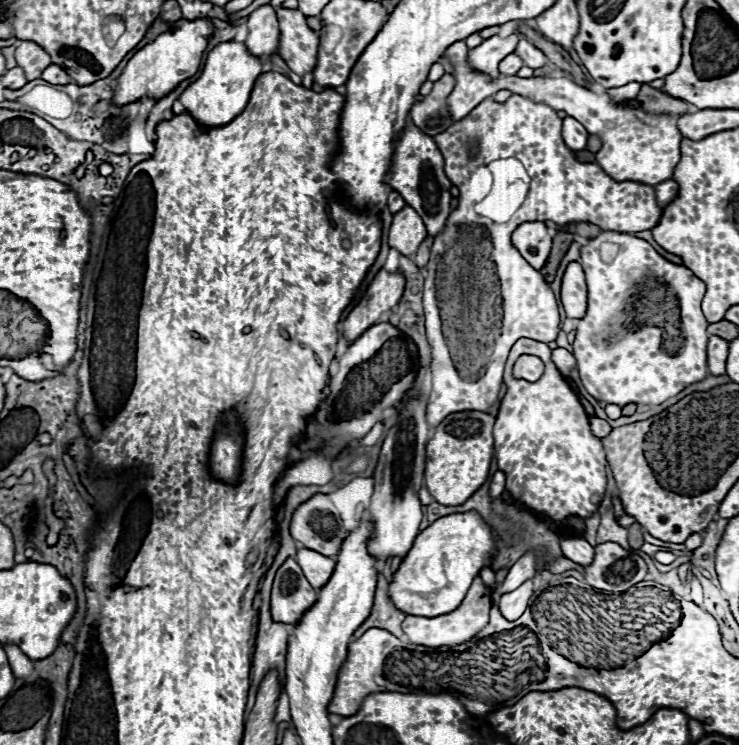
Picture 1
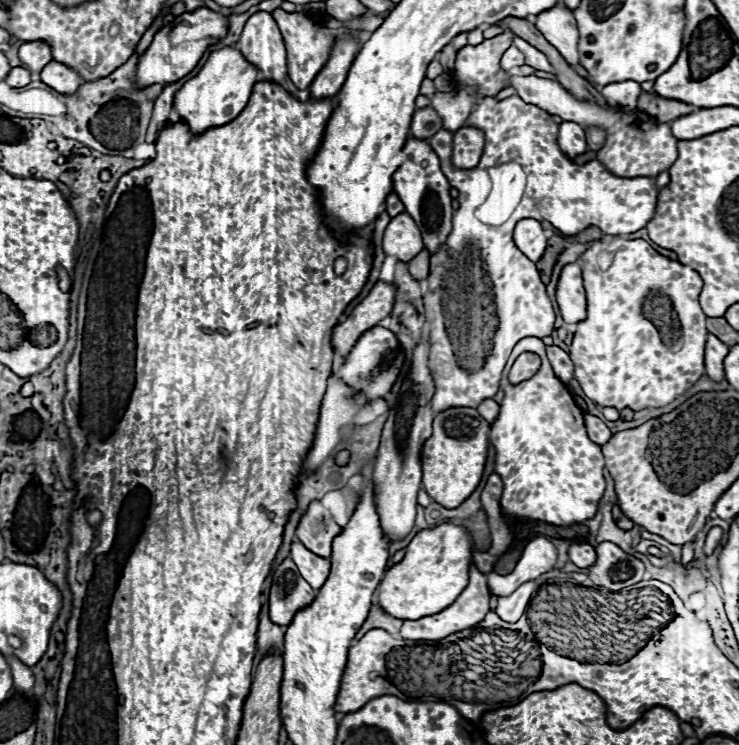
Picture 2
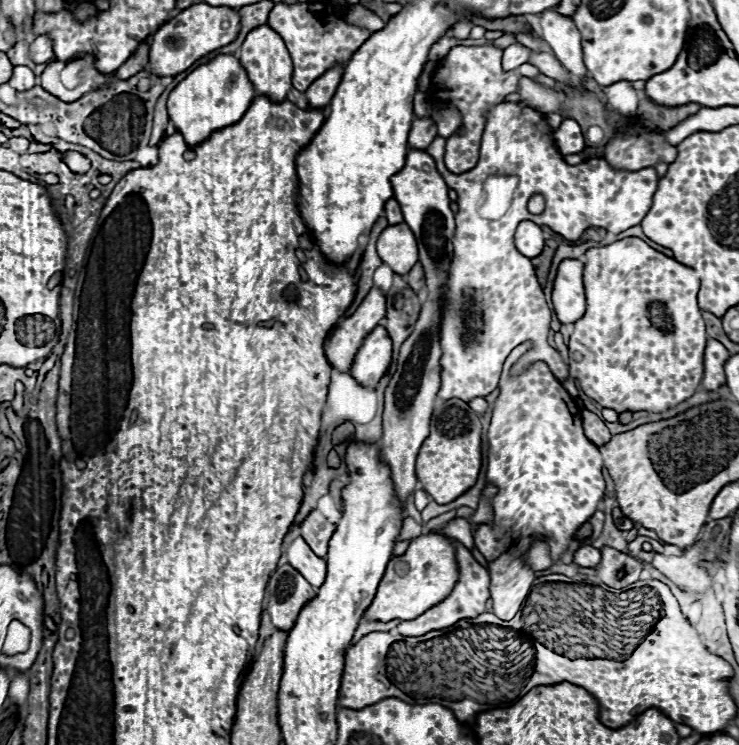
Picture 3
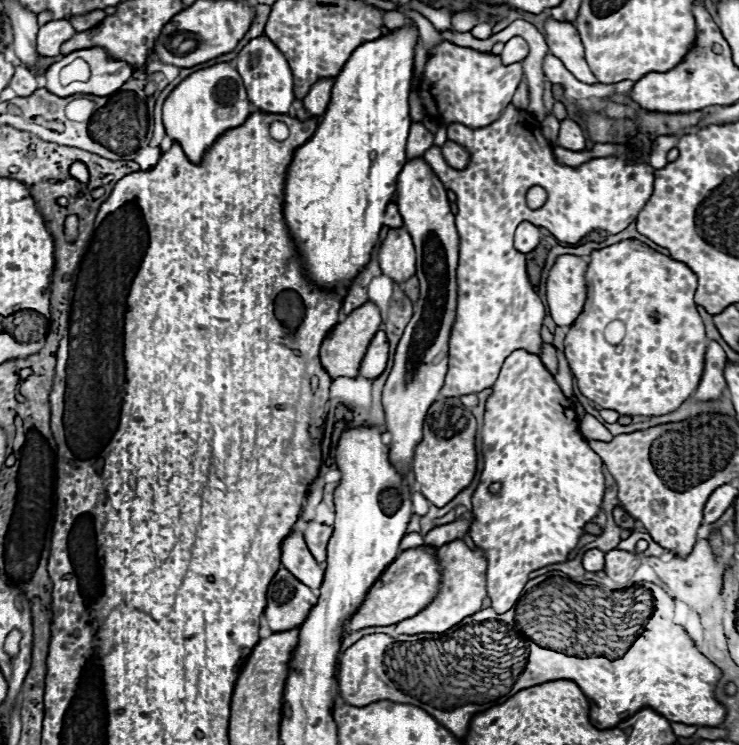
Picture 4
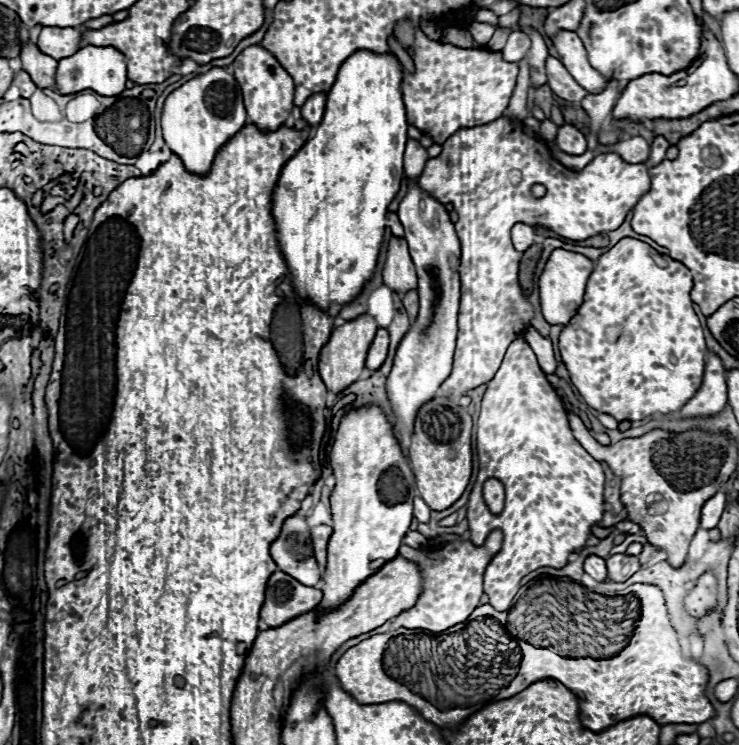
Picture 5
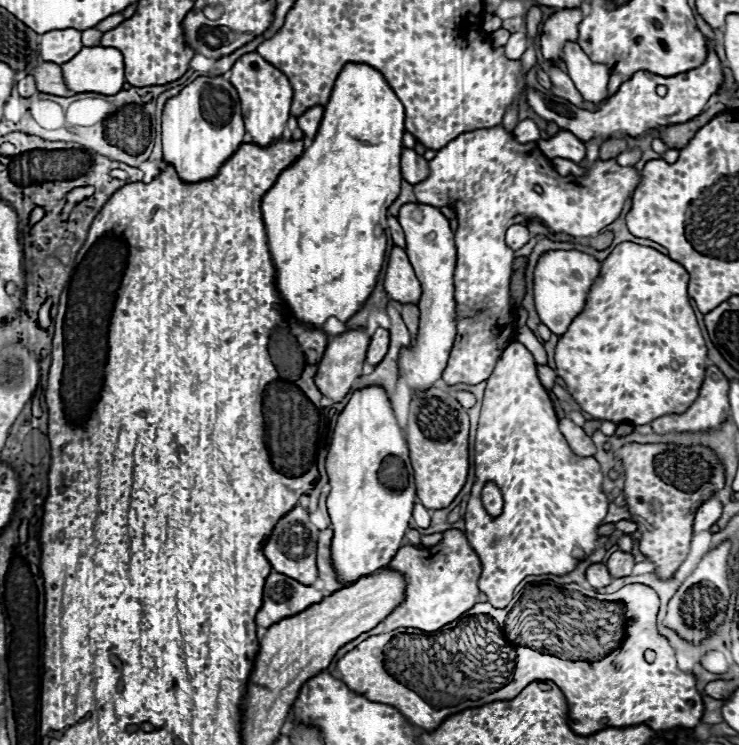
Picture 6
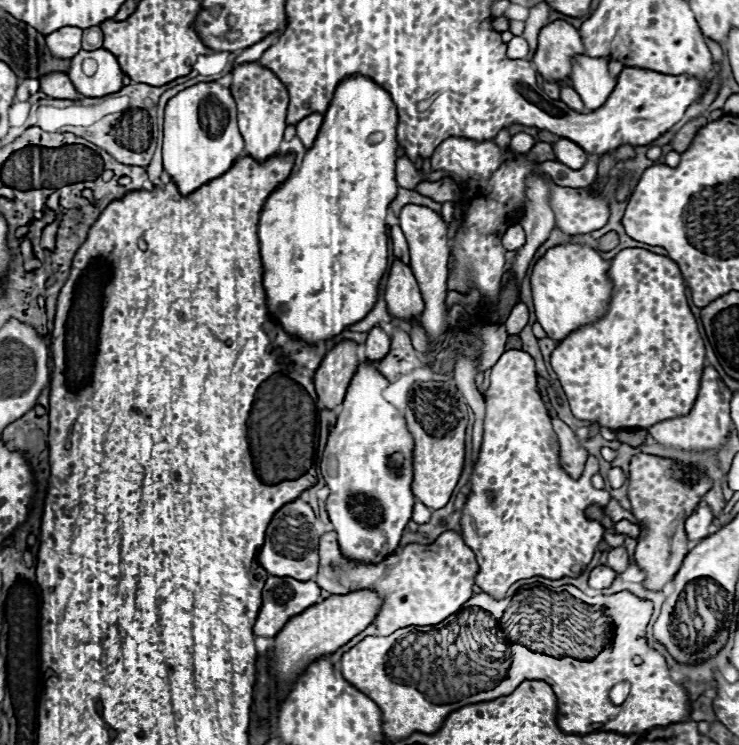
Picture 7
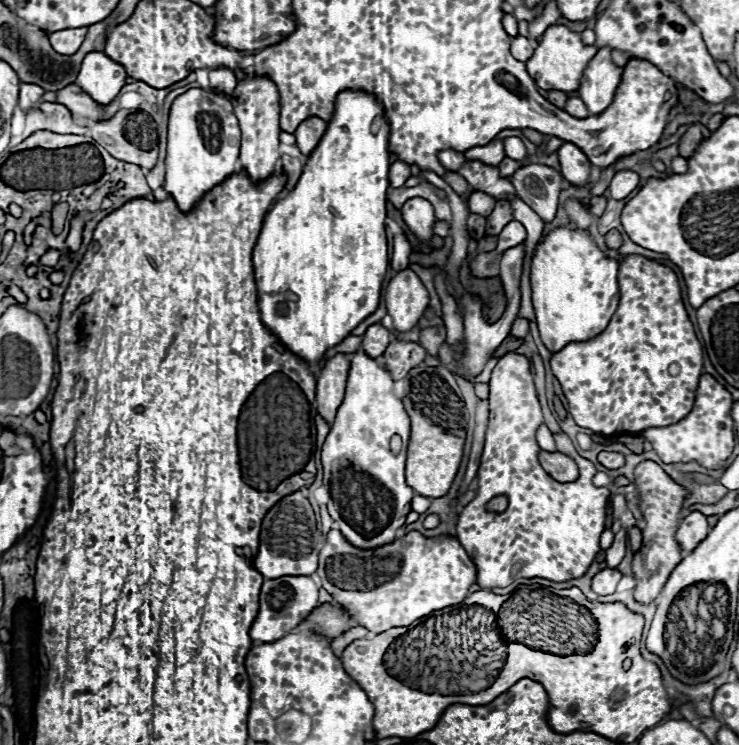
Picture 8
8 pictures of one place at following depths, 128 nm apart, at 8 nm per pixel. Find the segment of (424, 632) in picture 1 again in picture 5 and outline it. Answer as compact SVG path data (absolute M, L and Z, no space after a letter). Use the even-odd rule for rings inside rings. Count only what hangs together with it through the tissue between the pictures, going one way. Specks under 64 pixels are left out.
M494 530L486 539L484 546L474 546L472 542L454 540L444 544L438 550L426 548L410 548L406 544L400 546L400 556L418 564L422 572L422 592L416 604L410 610L404 610L400 616L392 620L392 630L408 628L408 630L428 630L428 632L444 632L450 626L464 622L474 608L480 604L482 592L482 574L492 556L500 550L502 532Z

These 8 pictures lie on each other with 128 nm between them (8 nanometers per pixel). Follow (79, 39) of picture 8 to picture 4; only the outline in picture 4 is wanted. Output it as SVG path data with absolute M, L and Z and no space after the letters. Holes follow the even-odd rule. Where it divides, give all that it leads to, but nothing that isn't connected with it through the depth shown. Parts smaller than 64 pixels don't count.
M52 20L38 30L38 54L40 56L60 56L60 46L76 34L68 20Z

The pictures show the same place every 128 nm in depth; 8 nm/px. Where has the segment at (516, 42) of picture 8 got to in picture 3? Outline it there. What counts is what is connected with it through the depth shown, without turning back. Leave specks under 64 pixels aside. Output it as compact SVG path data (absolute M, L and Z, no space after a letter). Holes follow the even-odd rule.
M510 44L508 48L504 48L504 56L502 56L502 68L504 70L514 70L520 64L528 62L530 50L522 44Z

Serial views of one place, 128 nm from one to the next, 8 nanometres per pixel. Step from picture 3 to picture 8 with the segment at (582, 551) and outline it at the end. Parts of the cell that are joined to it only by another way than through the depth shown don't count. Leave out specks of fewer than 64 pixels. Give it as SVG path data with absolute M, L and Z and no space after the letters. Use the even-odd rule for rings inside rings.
M604 568L602 572L598 572L594 578L592 578L592 590L600 596L608 596L608 594L614 594L616 590L616 584L620 582L622 574L616 570L616 568Z

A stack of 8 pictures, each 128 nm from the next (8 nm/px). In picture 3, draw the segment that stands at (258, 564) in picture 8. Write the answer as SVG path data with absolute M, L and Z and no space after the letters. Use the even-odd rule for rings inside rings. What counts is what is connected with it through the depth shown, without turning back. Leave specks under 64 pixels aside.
M300 536L288 546L286 556L288 556L288 564L296 568L314 588L322 586L326 578L326 560L318 558Z

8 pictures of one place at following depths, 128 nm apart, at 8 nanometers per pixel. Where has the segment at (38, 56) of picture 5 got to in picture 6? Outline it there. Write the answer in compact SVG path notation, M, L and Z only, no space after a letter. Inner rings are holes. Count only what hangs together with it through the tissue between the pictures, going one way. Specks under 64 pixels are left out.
M42 62L38 68L36 68L36 86L40 92L44 94L54 94L54 96L70 96L70 90L66 88L64 84L64 78L62 78L62 70L58 64L52 64L52 62Z

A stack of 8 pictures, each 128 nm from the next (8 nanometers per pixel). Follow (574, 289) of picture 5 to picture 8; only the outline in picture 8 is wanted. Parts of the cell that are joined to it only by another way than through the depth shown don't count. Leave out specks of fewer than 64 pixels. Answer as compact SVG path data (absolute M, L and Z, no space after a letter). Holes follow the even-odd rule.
M558 226L550 230L544 242L536 248L532 258L532 272L530 272L530 286L532 286L532 304L536 312L536 324L540 330L540 338L550 352L558 352L564 344L570 342L584 342L598 336L614 316L618 308L618 262L606 258L604 252L596 246L594 238L588 230L572 230L566 226Z

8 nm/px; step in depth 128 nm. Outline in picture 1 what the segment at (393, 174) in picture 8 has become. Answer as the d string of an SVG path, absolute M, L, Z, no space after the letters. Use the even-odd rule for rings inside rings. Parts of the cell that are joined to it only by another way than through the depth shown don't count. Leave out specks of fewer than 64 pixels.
M444 74L440 80L434 82L432 92L422 102L416 102L412 106L410 118L424 134L436 136L454 124L446 106L446 98L452 92L452 88L454 88L454 76Z

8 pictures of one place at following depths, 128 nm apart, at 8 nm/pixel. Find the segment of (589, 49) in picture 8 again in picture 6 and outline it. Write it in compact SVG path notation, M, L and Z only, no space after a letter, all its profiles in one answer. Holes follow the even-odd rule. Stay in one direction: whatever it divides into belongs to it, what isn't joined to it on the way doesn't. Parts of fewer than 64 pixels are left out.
M580 8L558 10L542 26L540 50L544 60L558 64L562 60L562 48L566 42L576 42L578 24L582 20Z

